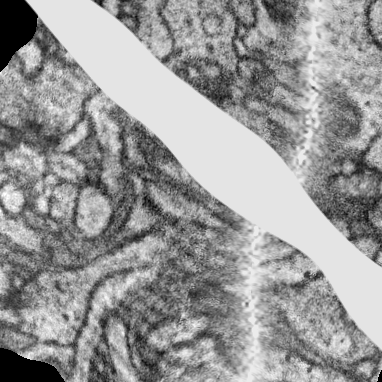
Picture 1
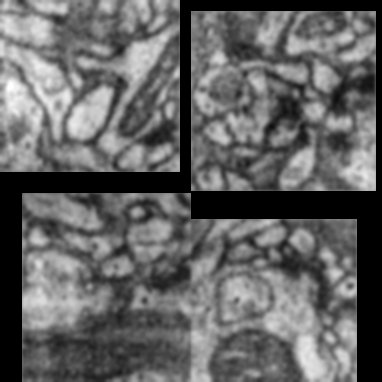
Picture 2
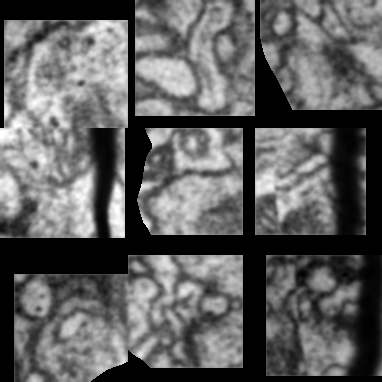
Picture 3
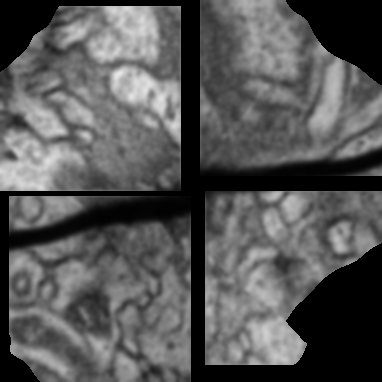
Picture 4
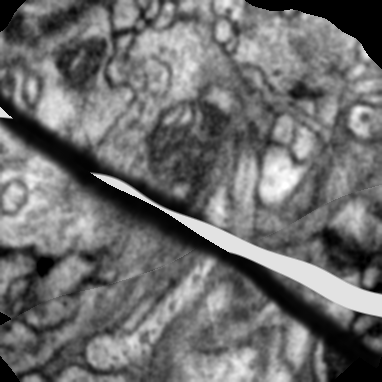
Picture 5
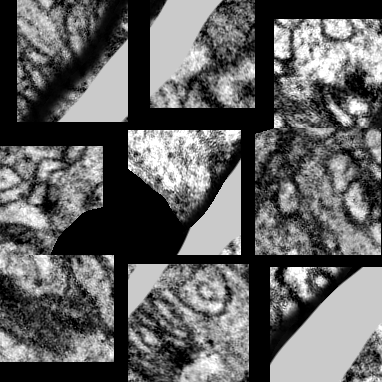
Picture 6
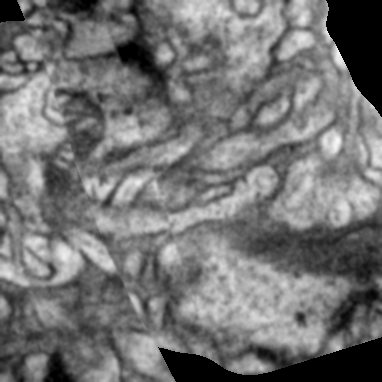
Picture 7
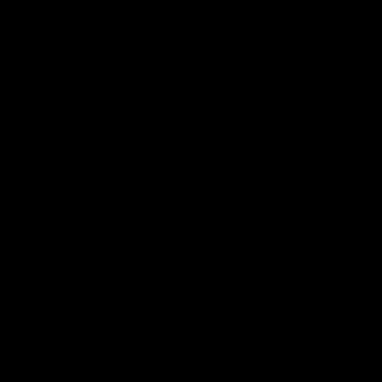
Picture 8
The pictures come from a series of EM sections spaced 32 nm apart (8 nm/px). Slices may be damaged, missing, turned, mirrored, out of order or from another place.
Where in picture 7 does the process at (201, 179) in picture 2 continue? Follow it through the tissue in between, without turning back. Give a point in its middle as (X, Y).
(306, 92)

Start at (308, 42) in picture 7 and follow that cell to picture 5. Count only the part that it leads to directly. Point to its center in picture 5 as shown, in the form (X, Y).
(8, 268)

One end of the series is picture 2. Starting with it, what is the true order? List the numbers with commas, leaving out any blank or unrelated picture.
2, 3, 6, 7, 5, 4, 1

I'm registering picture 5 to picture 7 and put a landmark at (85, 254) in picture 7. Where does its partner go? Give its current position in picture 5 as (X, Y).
(254, 194)

